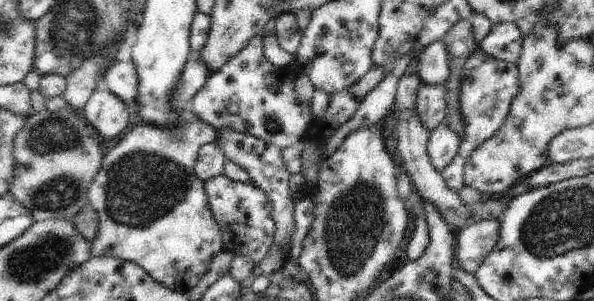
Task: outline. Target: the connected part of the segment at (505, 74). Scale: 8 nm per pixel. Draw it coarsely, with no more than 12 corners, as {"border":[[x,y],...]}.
{"border":[[480,46],[459,88],[464,125],[457,155],[440,172],[465,182],[470,155],[502,128],[519,93],[516,63]]}

